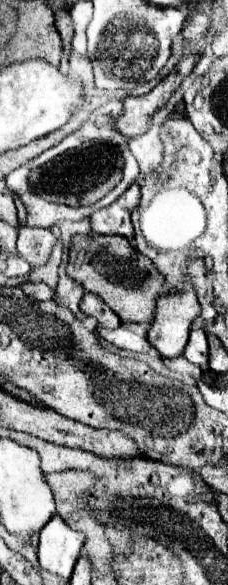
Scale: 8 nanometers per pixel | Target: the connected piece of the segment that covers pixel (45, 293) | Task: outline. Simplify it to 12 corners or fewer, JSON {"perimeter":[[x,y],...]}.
{"perimeter":[[21,284],[23,292],[35,300],[53,300],[55,290],[47,284]]}

